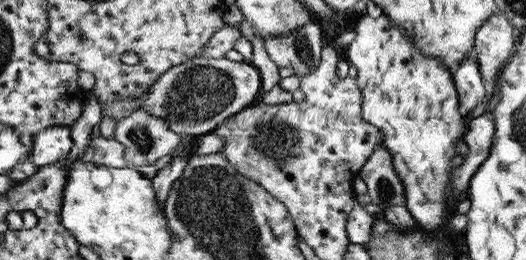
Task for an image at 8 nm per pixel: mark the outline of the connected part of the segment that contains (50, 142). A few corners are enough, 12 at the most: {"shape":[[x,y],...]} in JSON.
{"shape":[[55,126],[34,136],[32,157],[55,169],[70,156],[72,127]]}

